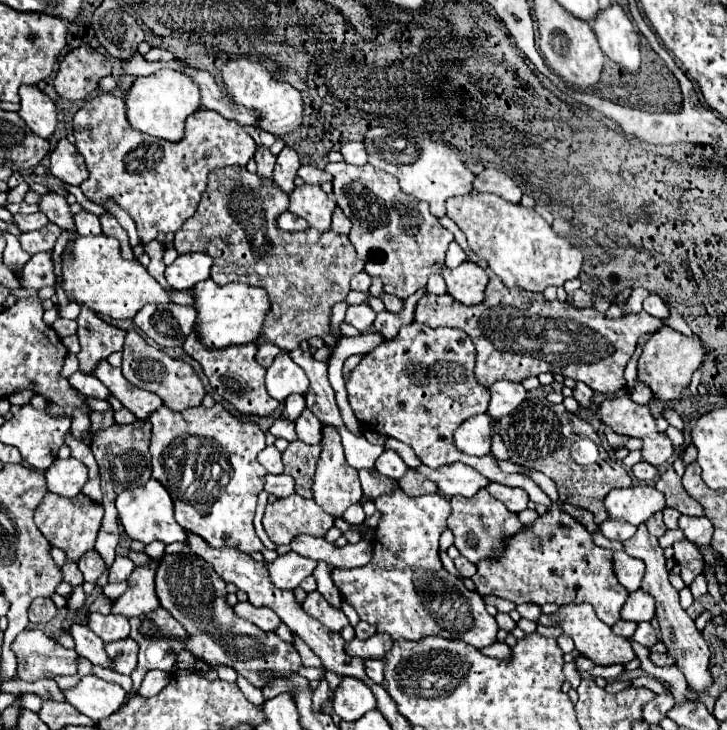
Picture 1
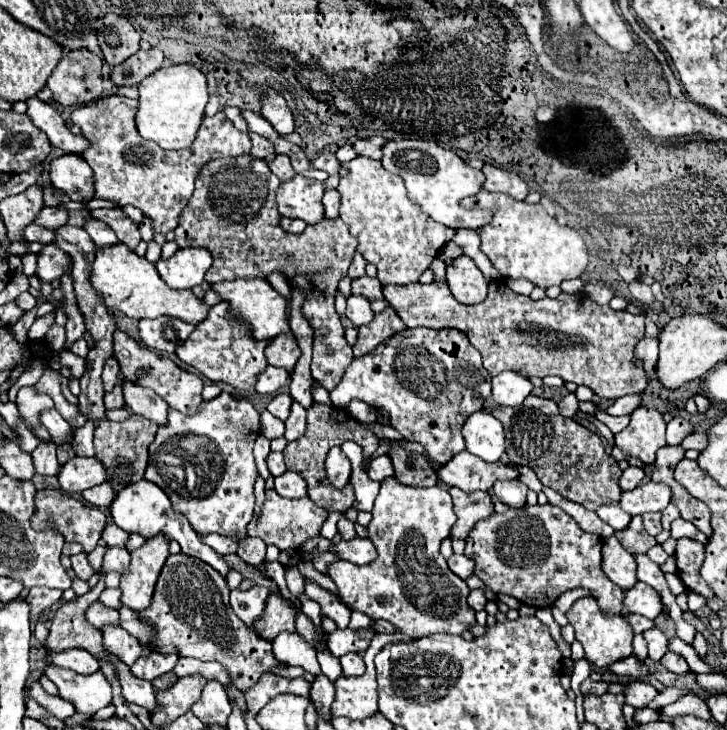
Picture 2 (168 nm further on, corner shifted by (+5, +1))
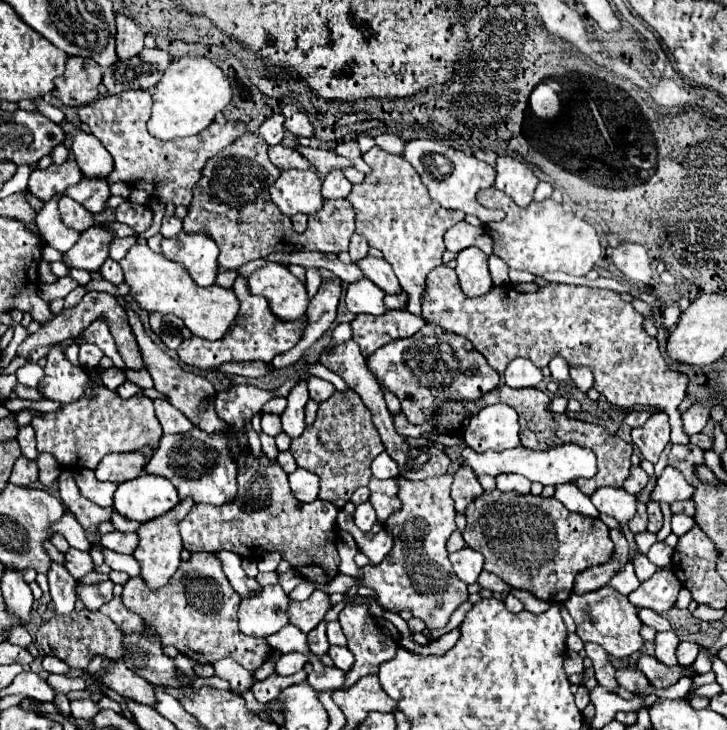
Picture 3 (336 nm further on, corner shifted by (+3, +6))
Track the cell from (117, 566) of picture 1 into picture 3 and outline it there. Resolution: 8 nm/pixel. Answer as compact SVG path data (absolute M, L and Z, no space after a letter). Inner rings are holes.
M113 531L113 533L107 533L107 535L101 535L101 545L115 551L115 553L133 553L135 547L137 547L137 533L119 533L119 531Z

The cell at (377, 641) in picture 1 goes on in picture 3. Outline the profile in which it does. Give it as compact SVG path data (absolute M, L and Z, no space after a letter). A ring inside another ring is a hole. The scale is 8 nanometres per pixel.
M337 621L327 623L327 639L329 639L329 645L347 645L347 639L341 633L341 627Z

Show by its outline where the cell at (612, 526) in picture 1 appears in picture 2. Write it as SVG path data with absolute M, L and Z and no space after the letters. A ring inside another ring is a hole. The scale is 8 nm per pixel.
M615 504L615 506L599 506L597 516L603 522L607 522L613 530L625 530L627 524L631 522L631 516L627 512L623 512L619 504Z

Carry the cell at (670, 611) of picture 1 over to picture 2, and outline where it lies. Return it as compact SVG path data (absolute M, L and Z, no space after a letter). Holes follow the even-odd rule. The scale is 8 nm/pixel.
M633 516L633 520L629 522L629 526L625 530L621 530L621 532L615 532L615 536L623 544L623 548L629 550L629 552L641 552L641 554L645 554L651 546L657 544L655 538L645 532L641 516Z

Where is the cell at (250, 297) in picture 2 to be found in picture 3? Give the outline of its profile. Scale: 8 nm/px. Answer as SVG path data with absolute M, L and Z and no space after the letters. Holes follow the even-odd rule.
M267 263L247 279L251 295L263 295L275 317L295 321L305 315L309 305L305 283L295 279L285 265Z

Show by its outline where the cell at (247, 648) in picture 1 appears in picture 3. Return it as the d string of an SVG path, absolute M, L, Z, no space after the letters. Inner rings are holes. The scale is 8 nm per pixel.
M191 553L191 559L181 561L169 583L157 591L149 591L140 576L129 578L123 586L121 599L123 605L137 613L159 637L163 647L173 645L197 663L215 663L231 657L247 671L255 673L271 657L271 647L263 637L249 637L239 631L237 609L241 599L223 575L215 553Z

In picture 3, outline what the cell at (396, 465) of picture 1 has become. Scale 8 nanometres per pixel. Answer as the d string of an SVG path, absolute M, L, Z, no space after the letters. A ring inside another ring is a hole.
M385 451L381 455L377 455L377 459L373 459L371 471L373 471L373 477L377 477L377 479L393 479L393 477L399 477L397 463Z

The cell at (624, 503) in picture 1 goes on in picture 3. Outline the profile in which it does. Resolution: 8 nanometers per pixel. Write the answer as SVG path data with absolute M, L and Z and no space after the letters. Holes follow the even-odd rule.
M665 467L663 475L657 479L651 491L651 501L671 505L673 501L691 499L691 495L693 495L693 487L685 481L681 471L675 467Z

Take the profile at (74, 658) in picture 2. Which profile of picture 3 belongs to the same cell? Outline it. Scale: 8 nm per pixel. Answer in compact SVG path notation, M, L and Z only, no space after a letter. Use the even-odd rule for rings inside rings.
M93 655L89 659L89 671L99 673L101 681L109 689L117 691L123 697L131 697L137 703L145 703L145 705L155 703L151 683L147 683L145 679L135 675L131 669L127 669L123 661L117 663L117 661L111 661L111 659L103 657L103 655Z

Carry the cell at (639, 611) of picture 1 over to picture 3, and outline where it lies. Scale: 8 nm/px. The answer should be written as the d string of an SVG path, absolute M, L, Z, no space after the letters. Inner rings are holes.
M659 569L651 579L643 581L639 589L635 589L629 595L629 601L637 609L647 607L647 609L653 609L655 613L663 613L675 605L679 589L681 589L681 583L675 577L675 573Z

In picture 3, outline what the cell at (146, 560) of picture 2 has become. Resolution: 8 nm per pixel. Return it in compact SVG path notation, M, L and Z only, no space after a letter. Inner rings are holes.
M185 499L175 509L171 509L169 513L143 523L139 527L139 531L137 531L139 545L137 545L135 553L133 553L133 557L139 561L139 565L141 565L141 577L143 577L145 585L151 591L157 591L159 587L163 587L169 581L169 577L175 573L175 569L179 567L179 561L181 561L179 553L183 549L181 535L179 535L179 523L187 517L187 513L191 511L193 505L195 505L193 499Z

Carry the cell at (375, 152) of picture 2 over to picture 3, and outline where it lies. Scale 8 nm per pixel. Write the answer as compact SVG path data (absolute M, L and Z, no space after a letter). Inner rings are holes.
M383 133L383 135L377 135L377 137L375 137L375 145L377 145L377 147L383 147L383 151L391 151L393 155L401 155L405 141L399 139L397 135Z

